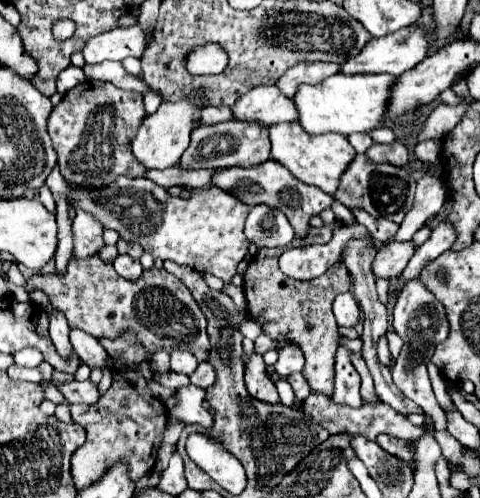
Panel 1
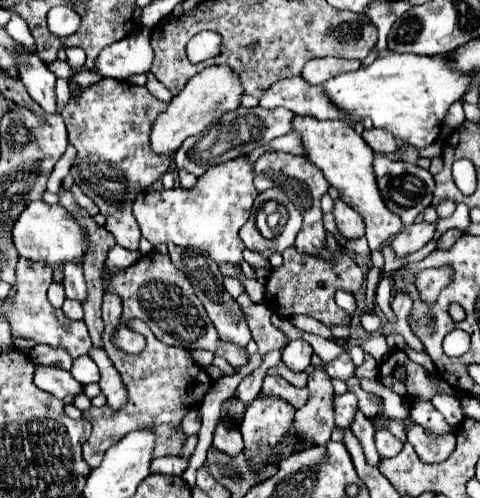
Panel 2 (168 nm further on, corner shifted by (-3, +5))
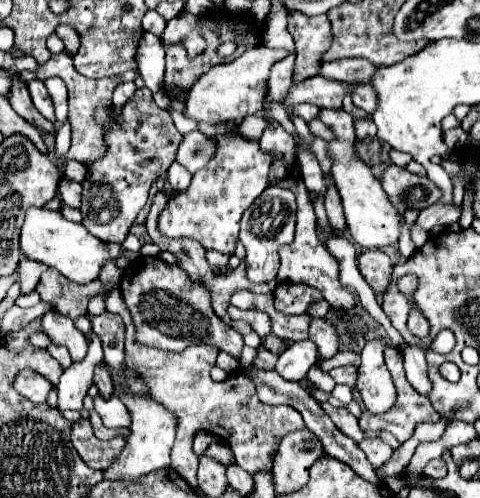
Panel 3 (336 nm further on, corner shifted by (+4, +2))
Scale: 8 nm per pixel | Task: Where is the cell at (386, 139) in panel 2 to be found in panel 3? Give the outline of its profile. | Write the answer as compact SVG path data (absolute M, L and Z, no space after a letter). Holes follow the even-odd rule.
M356 119L356 137L360 139L360 141L372 141L372 139L376 139L376 125L374 125L374 121L372 119Z

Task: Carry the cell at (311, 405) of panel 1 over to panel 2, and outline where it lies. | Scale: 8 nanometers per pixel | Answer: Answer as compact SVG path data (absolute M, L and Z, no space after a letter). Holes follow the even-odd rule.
M415 422L407 430L407 440L415 448L417 456L427 464L439 464L447 460L449 454L455 450L455 434L435 436Z

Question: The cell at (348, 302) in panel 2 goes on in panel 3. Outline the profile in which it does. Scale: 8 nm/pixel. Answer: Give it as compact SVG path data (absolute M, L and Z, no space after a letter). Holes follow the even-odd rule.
M320 299L320 301L316 301L316 303L312 303L308 307L306 315L310 315L310 317L324 317L328 311L330 311L330 305L324 299Z

